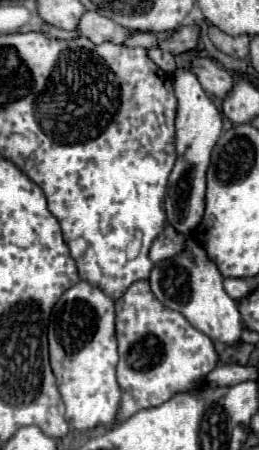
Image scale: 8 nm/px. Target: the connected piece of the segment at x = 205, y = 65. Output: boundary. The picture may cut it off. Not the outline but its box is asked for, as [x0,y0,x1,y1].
[192,57,234,99]

